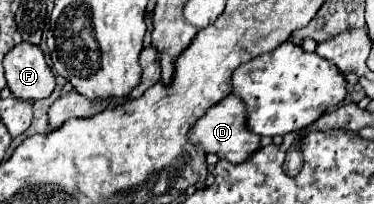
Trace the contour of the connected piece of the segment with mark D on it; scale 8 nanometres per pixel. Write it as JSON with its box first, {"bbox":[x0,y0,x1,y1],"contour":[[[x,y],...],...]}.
{"bbox":[189,95,261,163],"contour":[[[229,95],[215,107],[211,107],[207,115],[197,121],[197,125],[189,133],[189,139],[203,145],[207,153],[215,153],[219,159],[227,159],[231,163],[243,163],[243,159],[249,159],[249,155],[253,155],[253,151],[261,147],[261,137],[253,135],[253,131],[245,127],[245,103],[241,103],[241,99],[237,99],[235,95]]]}

